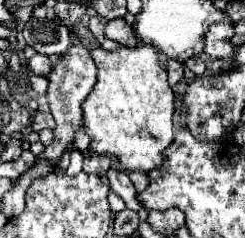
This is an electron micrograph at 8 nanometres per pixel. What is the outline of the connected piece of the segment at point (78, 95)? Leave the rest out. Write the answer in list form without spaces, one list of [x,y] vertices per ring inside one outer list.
[[[75,42],[75,44],[65,52],[63,60],[57,62],[57,64],[53,66],[51,74],[49,74],[47,98],[49,98],[51,114],[53,114],[57,126],[55,126],[55,130],[53,130],[53,132],[55,132],[53,144],[47,146],[45,152],[43,152],[37,160],[45,158],[45,160],[49,160],[49,162],[53,162],[53,164],[59,162],[59,158],[61,158],[61,154],[65,152],[67,144],[73,142],[75,130],[83,124],[83,110],[81,110],[81,104],[83,104],[83,100],[87,98],[87,94],[93,90],[95,80],[97,80],[97,66],[95,66],[91,54],[83,48],[83,44]]]

